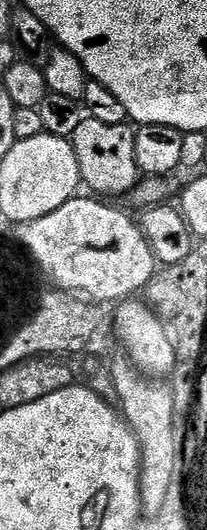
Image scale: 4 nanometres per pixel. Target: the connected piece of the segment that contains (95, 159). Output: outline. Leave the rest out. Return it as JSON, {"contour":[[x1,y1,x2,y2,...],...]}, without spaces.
{"contour":[[84,118,81,122,81,125,78,126,78,130,74,131,74,134,71,137,72,145,74,146,74,154,78,158,78,170,80,171,80,182,85,189,89,188,89,193,95,194,100,198,112,198,108,196,124,196,127,197,135,190,137,184,141,183,142,173,140,167,138,166,138,158,134,158,134,142,136,141,136,128,133,127,131,123,124,123,120,125,111,125,109,123,100,122,93,120,91,118]]}

